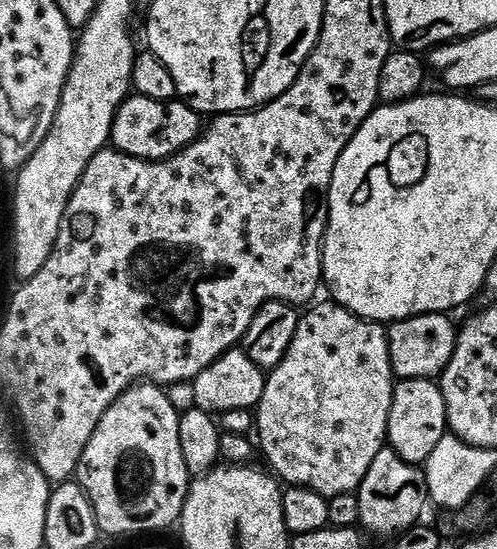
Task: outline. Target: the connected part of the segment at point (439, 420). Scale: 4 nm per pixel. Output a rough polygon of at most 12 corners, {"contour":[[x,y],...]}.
{"contour":[[394,384],[389,450],[424,465],[448,434],[441,386]]}

